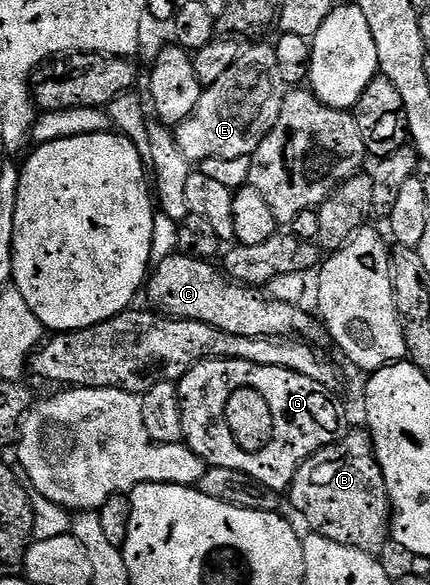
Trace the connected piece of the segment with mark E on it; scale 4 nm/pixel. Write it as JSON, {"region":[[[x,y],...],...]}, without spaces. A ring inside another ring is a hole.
{"region":[[[270,46],[242,56],[217,85],[206,88],[197,109],[174,130],[181,153],[192,165],[207,159],[245,159],[269,137],[281,117],[289,85],[281,77],[277,57]]]}

